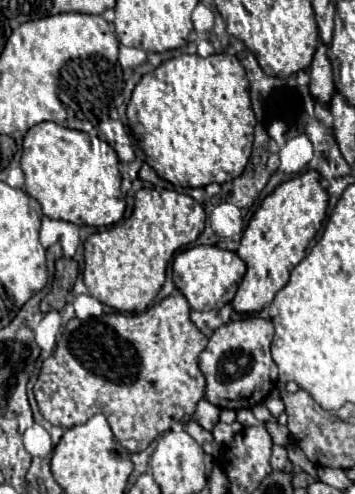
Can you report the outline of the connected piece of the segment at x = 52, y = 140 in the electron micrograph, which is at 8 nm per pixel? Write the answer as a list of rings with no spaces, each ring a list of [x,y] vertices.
[[[41,122],[41,124],[35,124],[33,128],[27,130],[27,134],[25,134],[25,138],[23,138],[21,170],[25,172],[25,192],[27,192],[29,196],[33,196],[33,198],[41,204],[43,214],[49,218],[67,220],[67,222],[73,222],[73,224],[77,224],[77,226],[81,226],[81,222],[87,224],[87,226],[111,226],[111,224],[117,224],[117,222],[123,218],[123,212],[125,212],[125,198],[123,198],[123,194],[121,194],[121,190],[119,190],[119,188],[121,188],[119,160],[117,160],[115,151],[106,142],[96,136],[92,137],[89,133],[65,128],[65,126],[59,126],[59,124],[55,124],[55,122]]]

